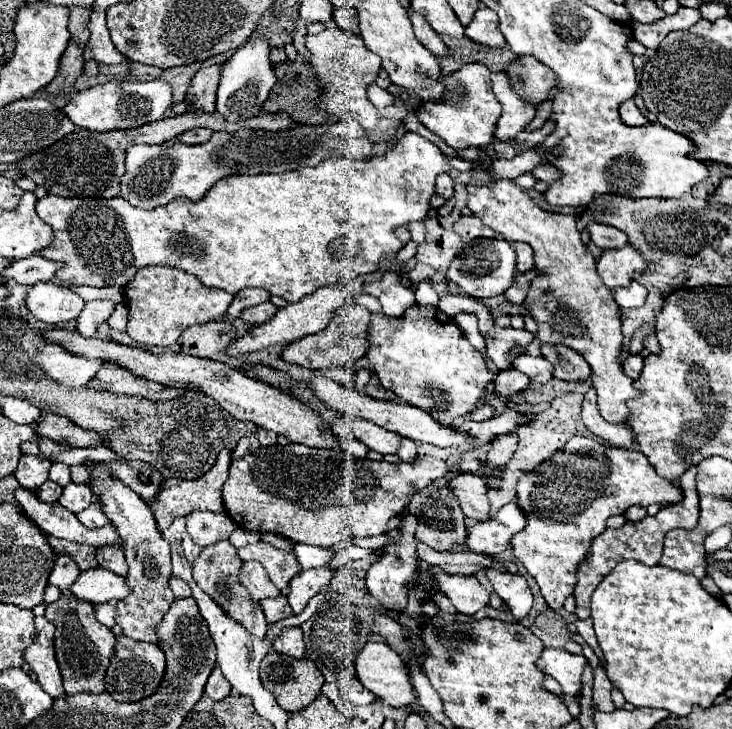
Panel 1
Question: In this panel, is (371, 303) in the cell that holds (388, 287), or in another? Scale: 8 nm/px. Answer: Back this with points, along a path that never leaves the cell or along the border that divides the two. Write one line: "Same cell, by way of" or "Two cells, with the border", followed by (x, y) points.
Two cells, with the border (366, 292), (370, 295), (376, 296), (380, 300), (380, 303), (382, 305), (382, 311), (385, 316)

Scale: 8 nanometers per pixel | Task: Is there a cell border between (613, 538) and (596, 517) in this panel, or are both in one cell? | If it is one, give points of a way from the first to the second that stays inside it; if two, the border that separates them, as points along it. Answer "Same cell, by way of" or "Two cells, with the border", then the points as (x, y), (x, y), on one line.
Two cells, with the border (573, 595), (577, 581), (577, 566), (587, 555), (592, 539), (597, 537), (604, 529), (607, 529)

